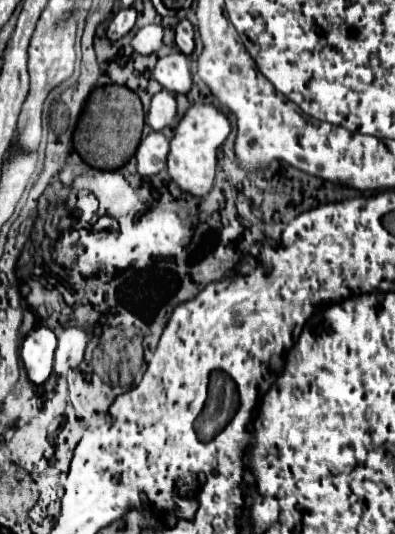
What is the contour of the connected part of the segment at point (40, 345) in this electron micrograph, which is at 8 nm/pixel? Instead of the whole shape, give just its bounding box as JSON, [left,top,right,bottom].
[20,327,56,385]

